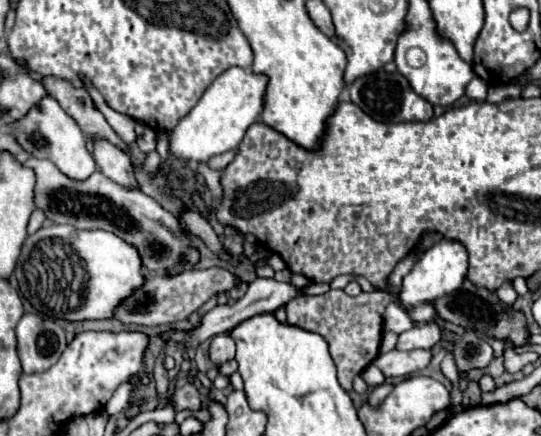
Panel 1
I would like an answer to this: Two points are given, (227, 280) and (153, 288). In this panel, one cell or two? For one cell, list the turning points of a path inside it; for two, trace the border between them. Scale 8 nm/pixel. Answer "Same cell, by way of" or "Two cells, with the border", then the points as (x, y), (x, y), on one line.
Same cell, by way of (202, 279), (159, 282)

